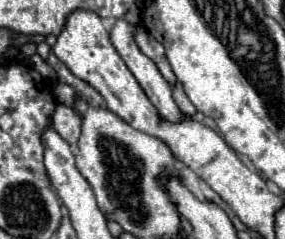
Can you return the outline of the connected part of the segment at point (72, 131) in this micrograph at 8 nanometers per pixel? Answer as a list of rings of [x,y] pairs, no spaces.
[[[57,104],[51,126],[67,144],[77,144],[81,134],[81,118],[75,114],[73,108],[65,104]]]

